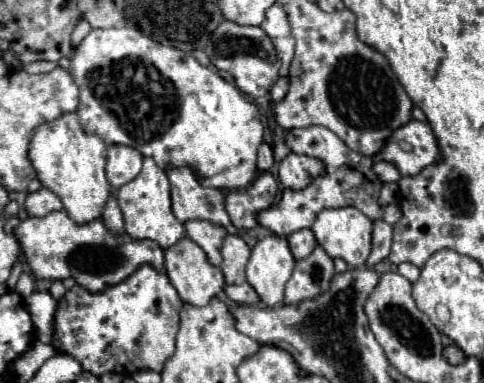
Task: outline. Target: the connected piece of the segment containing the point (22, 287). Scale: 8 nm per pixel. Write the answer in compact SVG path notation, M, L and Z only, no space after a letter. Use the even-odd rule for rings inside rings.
M24 270L24 272L20 274L18 284L16 284L16 292L18 292L22 298L28 298L28 294L34 292L34 276L32 276L28 270Z

